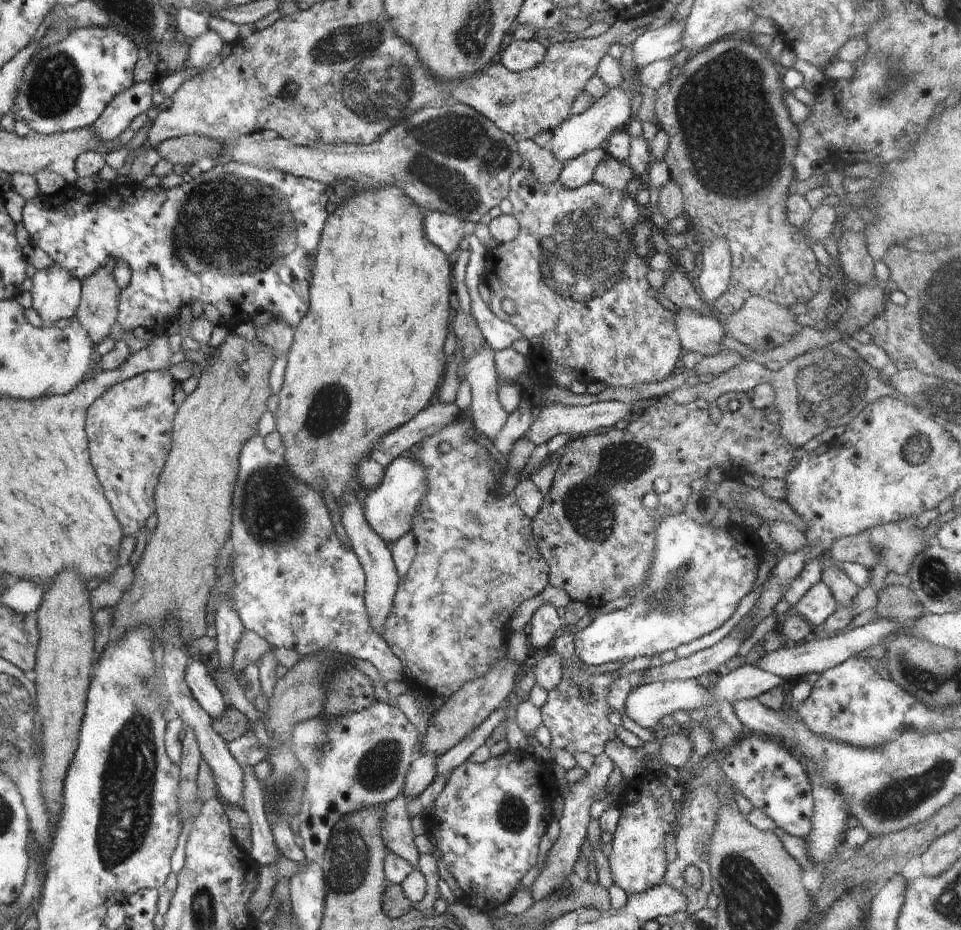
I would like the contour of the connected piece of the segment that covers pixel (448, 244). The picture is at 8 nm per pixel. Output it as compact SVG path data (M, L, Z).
M430 211L424 216L424 234L444 254L454 252L464 238L464 223L457 217L444 212Z

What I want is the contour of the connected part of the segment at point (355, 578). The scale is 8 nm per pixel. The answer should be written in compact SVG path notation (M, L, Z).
M260 435L252 436L241 449L238 458L238 473L237 480L233 491L233 524L231 531L231 540L233 541L233 576L235 579L235 588L231 593L231 600L233 601L235 610L238 612L240 621L244 628L248 631L257 633L265 642L274 648L284 647L292 649L303 656L314 657L317 652L322 650L328 651L331 655L341 653L342 655L354 657L356 659L363 659L371 662L374 668L378 671L378 680L382 684L388 682L407 681L404 679L403 673L405 666L401 660L394 655L383 641L381 635L373 632L368 621L367 609L365 606L365 572L360 564L360 560L351 548L343 548L337 540L336 534L333 530L333 523L331 522L329 511L325 506L324 496L321 492L313 490L310 486L299 482L288 467L287 461L283 458L282 452L271 452L265 448L263 438Z

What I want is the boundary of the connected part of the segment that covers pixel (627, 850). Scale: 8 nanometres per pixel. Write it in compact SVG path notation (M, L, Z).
M645 771L620 788L626 789L626 796L638 796L638 800L624 804L620 810L618 828L612 840L612 854L609 856L613 884L622 888L627 896L643 894L663 884L669 866L665 856L665 840L673 831L677 805L665 788L663 776L659 774Z

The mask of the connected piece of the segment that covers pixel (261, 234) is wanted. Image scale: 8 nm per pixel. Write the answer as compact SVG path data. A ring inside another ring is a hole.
M241 161L220 162L208 172L200 174L190 183L183 183L181 186L172 188L144 188L139 179L129 184L121 185L116 181L100 186L92 194L85 194L74 184L66 184L63 190L56 195L47 196L39 194L32 201L26 201L23 209L24 228L30 235L30 243L33 247L42 249L54 261L55 264L62 265L68 272L74 274L80 282L88 279L91 275L106 267L109 258L114 257L116 261L122 260L128 264L132 273L132 280L127 288L120 291L119 314L116 325L118 328L133 332L135 329L144 328L155 336L168 335L170 324L175 322L182 307L205 306L212 304L220 312L221 325L229 332L234 330L242 323L253 321L259 313L270 312L277 324L284 324L290 327L297 327L300 320L306 315L309 308L309 287L312 279L313 265L318 244L320 243L322 232L329 216L326 211L329 202L326 194L326 186L319 181L296 177L290 174L268 169L266 167L256 167L252 164L242 163Z

